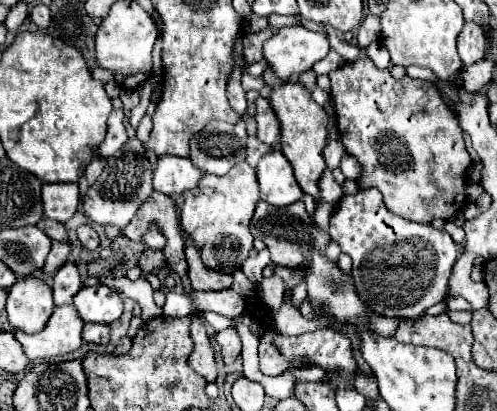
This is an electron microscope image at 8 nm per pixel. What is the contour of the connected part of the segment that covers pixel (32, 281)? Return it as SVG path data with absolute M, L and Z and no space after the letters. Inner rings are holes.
M20 277L8 291L8 323L26 333L40 331L52 315L52 289L36 277Z

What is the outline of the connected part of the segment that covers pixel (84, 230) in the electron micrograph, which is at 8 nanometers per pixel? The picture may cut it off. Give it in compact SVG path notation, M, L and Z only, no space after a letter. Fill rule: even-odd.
M80 225L76 229L76 235L78 235L78 239L80 239L80 243L82 243L84 249L94 251L94 249L100 247L100 237L98 237L98 233L90 225Z

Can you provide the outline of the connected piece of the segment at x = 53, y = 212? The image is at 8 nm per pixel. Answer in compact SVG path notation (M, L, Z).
M44 183L42 209L48 219L66 223L78 211L78 183Z

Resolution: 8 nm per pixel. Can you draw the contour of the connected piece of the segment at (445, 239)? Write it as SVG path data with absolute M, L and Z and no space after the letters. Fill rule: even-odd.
M360 189L354 195L344 195L338 205L336 213L330 219L330 237L338 243L340 251L350 255L352 259L352 277L358 289L358 297L366 301L366 307L376 315L386 317L410 317L416 319L424 313L424 309L440 303L448 289L448 277L452 271L454 261L460 255L458 245L444 229L434 229L428 223L414 223L404 217L390 213L382 201L382 193L378 189Z

